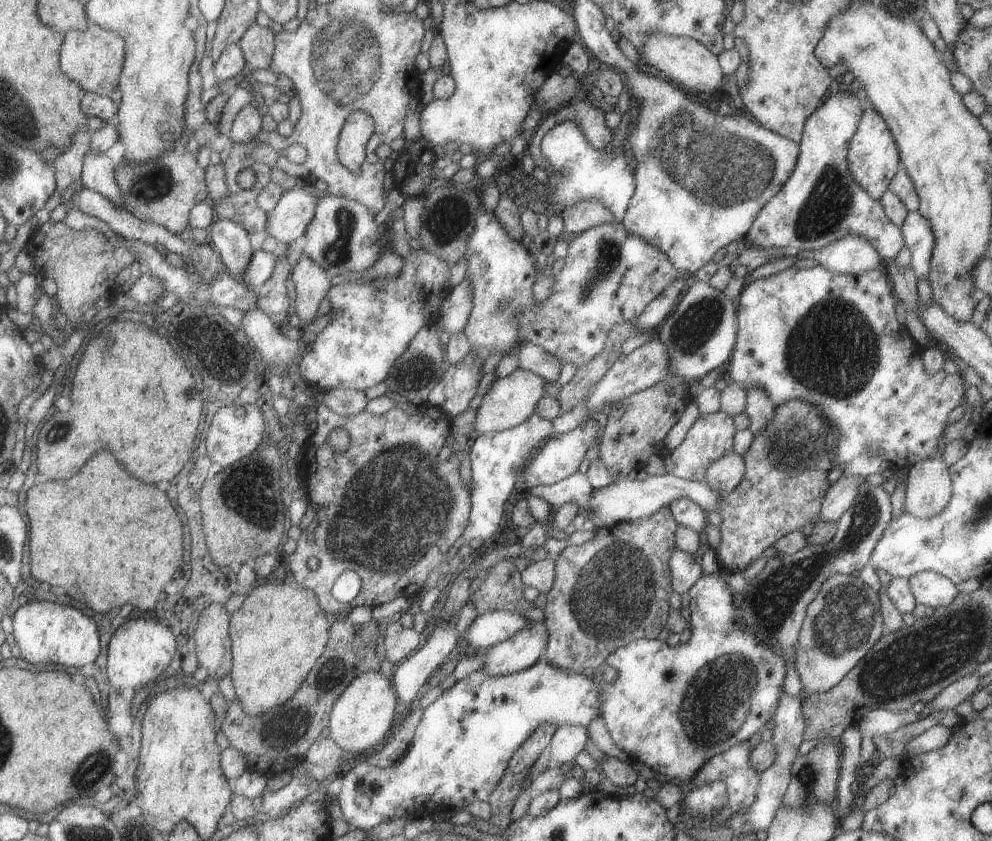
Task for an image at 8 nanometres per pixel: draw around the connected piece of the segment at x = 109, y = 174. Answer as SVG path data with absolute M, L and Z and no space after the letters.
M89 151L84 158L83 186L109 197L126 208L123 191L116 179L116 164L101 151Z

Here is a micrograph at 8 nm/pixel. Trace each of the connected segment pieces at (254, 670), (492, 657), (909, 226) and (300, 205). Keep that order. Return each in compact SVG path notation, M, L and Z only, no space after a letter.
M289 579L278 580L277 583L259 581L246 595L241 606L231 614L233 666L230 677L236 700L248 715L255 716L283 704L295 694L311 667L317 664L316 660L325 648L331 621L327 620L315 593L294 585Z
M544 620L530 621L521 630L514 632L507 640L498 642L495 646L482 651L484 655L484 666L481 672L486 675L508 675L523 669L528 669L532 664L541 660L543 650L548 641L548 632Z
M917 211L906 214L900 226L904 244L909 249L910 265L916 278L925 278L930 267L934 238L929 223Z
M306 185L283 191L277 204L266 212L265 235L271 236L277 243L292 245L311 220L319 195L309 193Z

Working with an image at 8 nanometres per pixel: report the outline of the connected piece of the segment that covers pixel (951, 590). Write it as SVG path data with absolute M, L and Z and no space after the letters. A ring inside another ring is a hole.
M919 571L907 580L916 602L933 609L948 605L959 593L950 580L933 571Z

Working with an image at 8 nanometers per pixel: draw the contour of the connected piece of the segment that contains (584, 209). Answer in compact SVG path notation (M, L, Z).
M585 199L565 207L561 212L562 232L557 239L569 239L578 232L614 220L613 215L597 199Z

